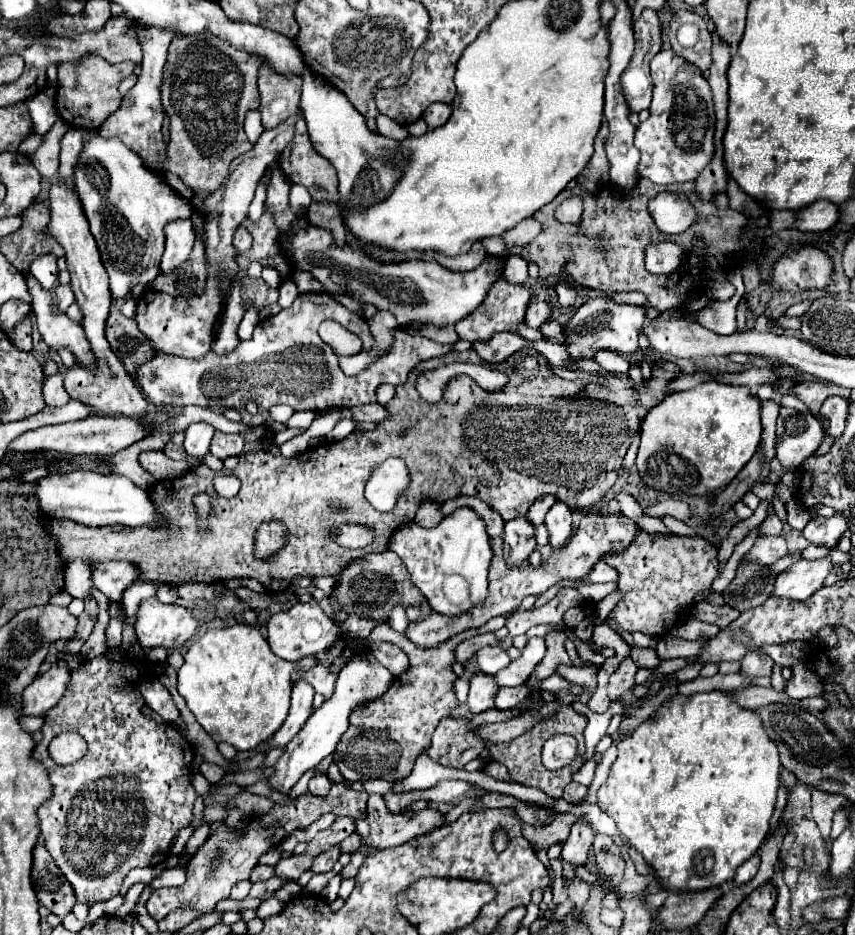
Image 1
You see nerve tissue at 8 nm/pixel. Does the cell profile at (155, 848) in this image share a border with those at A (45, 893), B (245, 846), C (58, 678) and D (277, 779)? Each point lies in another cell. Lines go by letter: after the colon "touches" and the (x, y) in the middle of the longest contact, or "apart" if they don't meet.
A: touches (58, 868)
B: apart
C: touches (63, 694)
D: apart

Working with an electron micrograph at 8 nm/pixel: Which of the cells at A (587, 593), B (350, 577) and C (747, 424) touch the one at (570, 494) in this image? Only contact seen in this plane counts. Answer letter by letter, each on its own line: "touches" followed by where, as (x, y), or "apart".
A: apart
B: touches (362, 557)
C: touches (649, 409)

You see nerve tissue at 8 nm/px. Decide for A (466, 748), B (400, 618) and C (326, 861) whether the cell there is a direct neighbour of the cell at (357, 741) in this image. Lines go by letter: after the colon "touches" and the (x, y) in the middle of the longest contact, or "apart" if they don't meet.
A: touches (435, 729)
B: touches (395, 629)
C: apart

